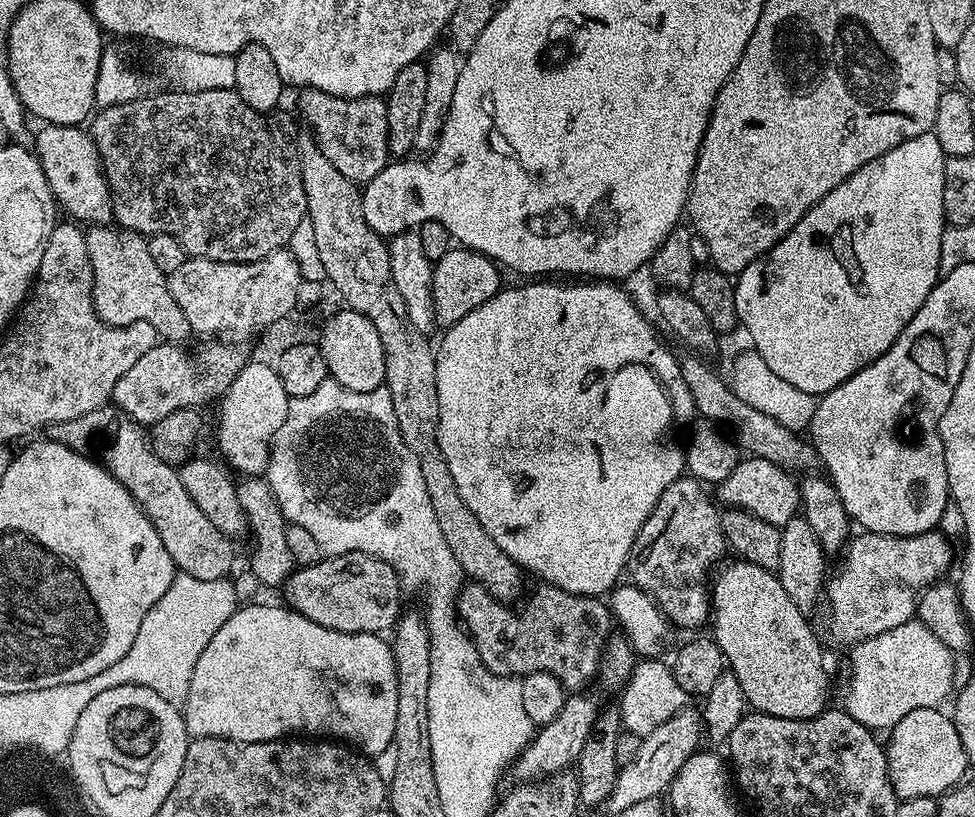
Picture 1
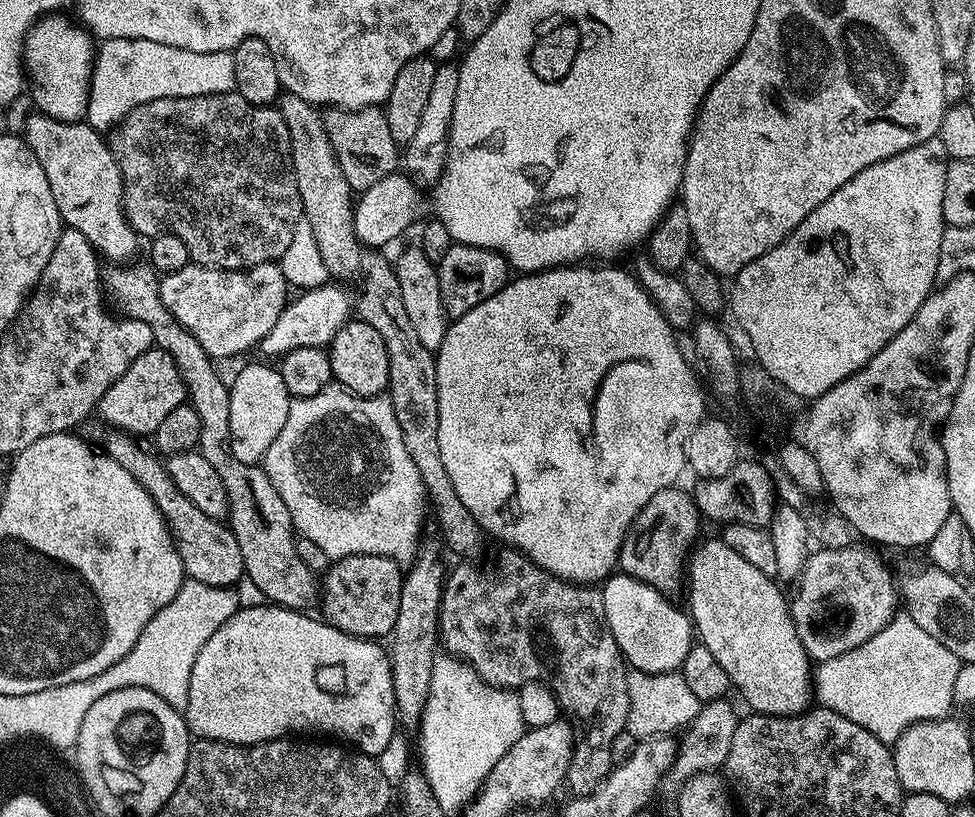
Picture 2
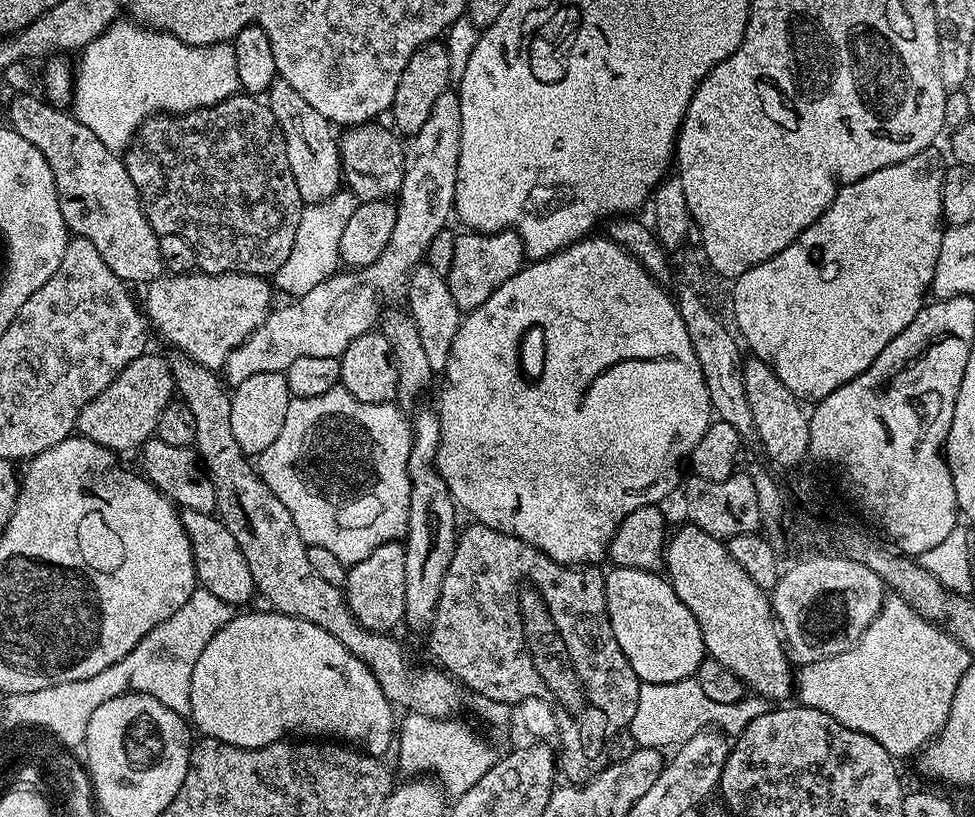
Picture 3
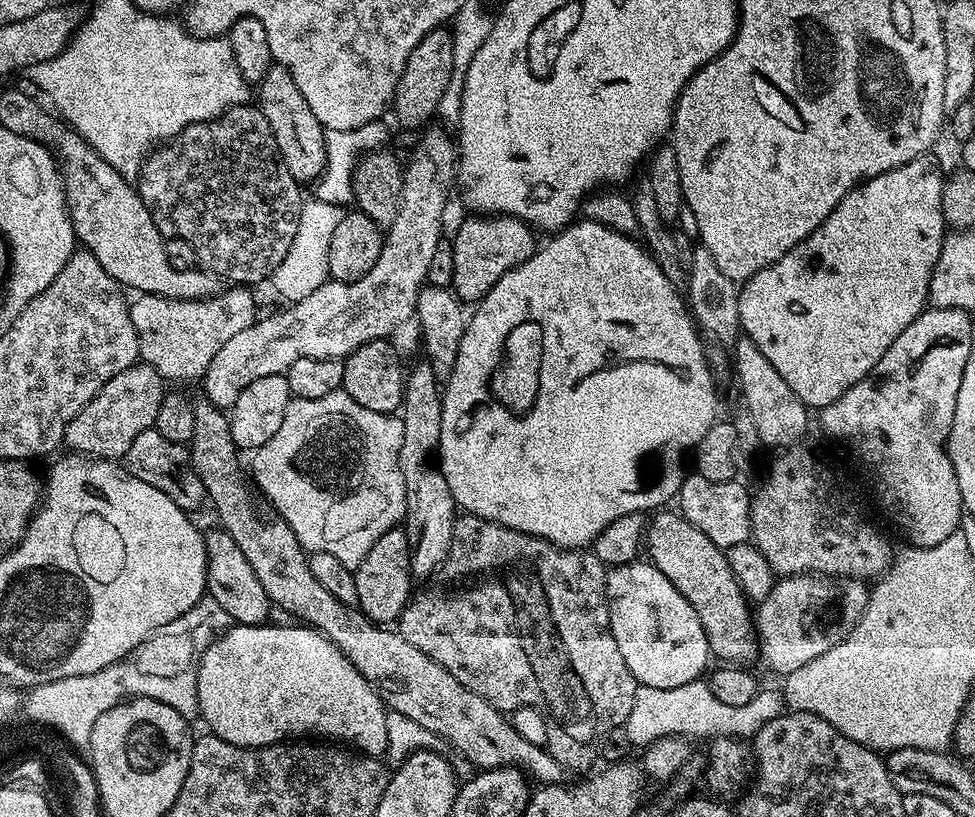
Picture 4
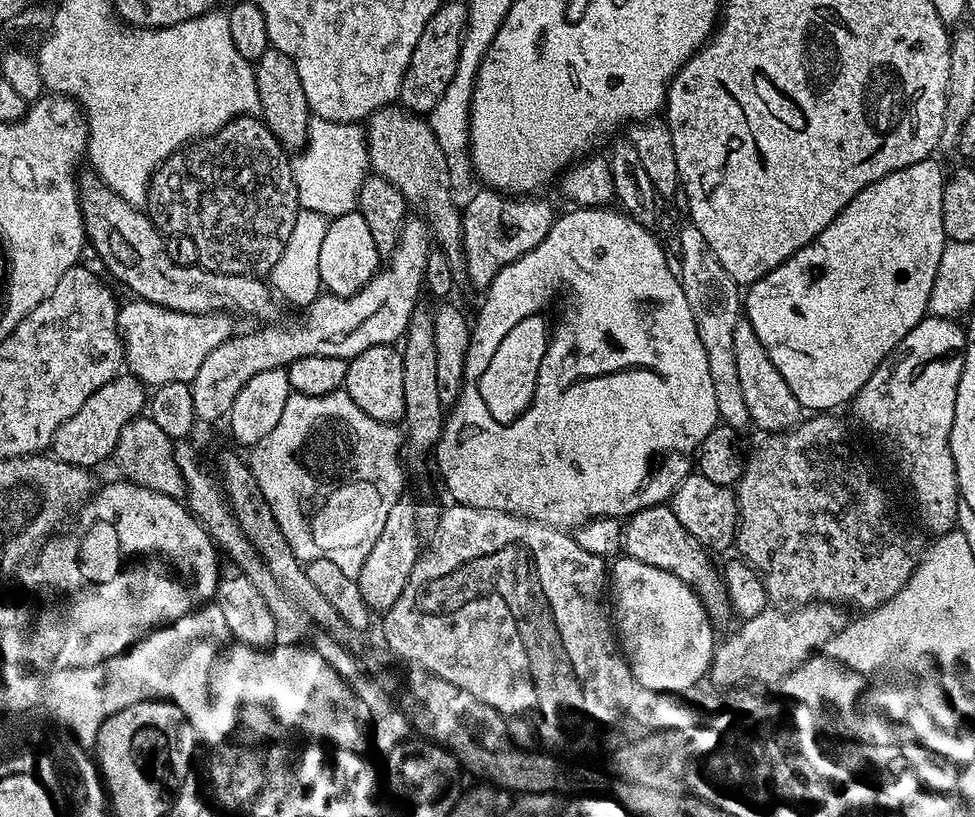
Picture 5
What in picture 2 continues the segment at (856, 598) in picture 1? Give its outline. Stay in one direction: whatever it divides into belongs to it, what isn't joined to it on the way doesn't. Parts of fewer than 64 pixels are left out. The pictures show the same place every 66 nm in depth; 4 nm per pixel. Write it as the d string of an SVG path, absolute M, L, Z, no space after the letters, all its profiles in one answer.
M856 547L820 548L813 551L795 585L796 593L791 593L792 621L809 660L813 662L835 662L838 654L846 654L862 646L862 642L874 638L874 634L878 634L878 630L882 630L897 615L898 584L894 572L892 576L891 570L871 552L871 547Z

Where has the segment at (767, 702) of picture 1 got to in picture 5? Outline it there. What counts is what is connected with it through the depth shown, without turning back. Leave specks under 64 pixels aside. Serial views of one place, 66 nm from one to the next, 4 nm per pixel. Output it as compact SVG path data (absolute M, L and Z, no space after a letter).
M667 503L655 504L631 513L622 530L622 548L638 562L646 562L682 578L696 591L712 621L720 622L732 616L730 598L726 594L721 569L712 565L712 560L708 557L711 556L709 549L705 548L698 538L694 538L694 534L690 534L686 526L678 522L678 518L674 518L674 510Z

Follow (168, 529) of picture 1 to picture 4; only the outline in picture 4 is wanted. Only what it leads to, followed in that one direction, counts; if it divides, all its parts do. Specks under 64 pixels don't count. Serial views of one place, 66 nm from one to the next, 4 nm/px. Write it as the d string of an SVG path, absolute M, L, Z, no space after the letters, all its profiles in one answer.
M213 527L212 533L204 536L206 558L208 559L208 586L206 589L209 597L216 599L216 604L236 624L262 624L269 619L268 608L270 601L266 590L262 590L262 582L258 582L258 574L246 562L246 554L234 538L223 528Z

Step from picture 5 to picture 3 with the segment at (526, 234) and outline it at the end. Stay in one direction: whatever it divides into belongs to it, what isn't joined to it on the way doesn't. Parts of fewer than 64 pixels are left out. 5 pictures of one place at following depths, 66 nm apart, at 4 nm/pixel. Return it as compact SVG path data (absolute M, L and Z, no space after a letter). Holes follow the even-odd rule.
M511 230L502 232L473 232L465 231L457 235L454 242L454 262L450 262L450 270L446 277L450 286L450 295L460 307L461 313L473 312L502 282L514 278L526 263L524 243L520 235ZM463 234L465 236L463 236Z

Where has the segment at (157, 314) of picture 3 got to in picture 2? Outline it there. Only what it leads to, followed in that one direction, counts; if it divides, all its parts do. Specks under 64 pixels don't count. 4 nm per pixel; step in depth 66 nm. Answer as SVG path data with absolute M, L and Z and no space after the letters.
M189 262L169 276L160 276L160 297L187 332L192 334L213 358L236 356L255 349L278 322L285 304L289 303L290 285L279 263L259 264L253 268L207 268Z

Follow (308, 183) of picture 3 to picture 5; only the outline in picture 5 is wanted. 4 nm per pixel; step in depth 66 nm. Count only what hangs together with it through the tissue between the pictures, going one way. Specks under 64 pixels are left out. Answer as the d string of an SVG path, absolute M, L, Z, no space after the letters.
M270 46L262 54L262 58L254 61L254 71L260 103L259 115L264 124L285 149L303 149L308 143L310 113L306 102L306 90L302 90L302 78L298 78L298 66L288 54L282 54L282 50Z

